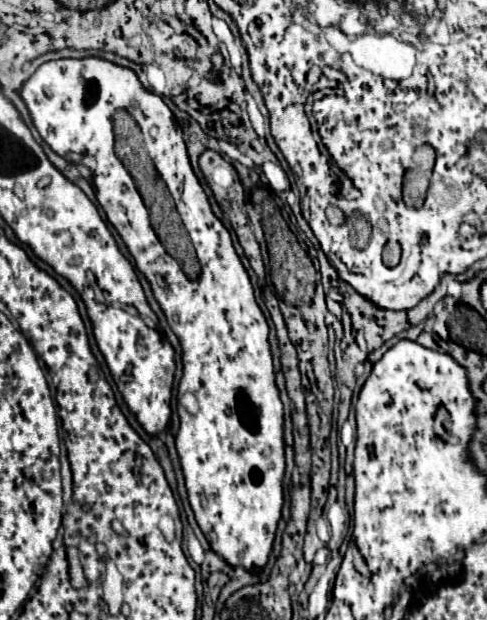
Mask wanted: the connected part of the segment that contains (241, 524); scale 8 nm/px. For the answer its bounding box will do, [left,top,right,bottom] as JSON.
[21,57,285,569]

